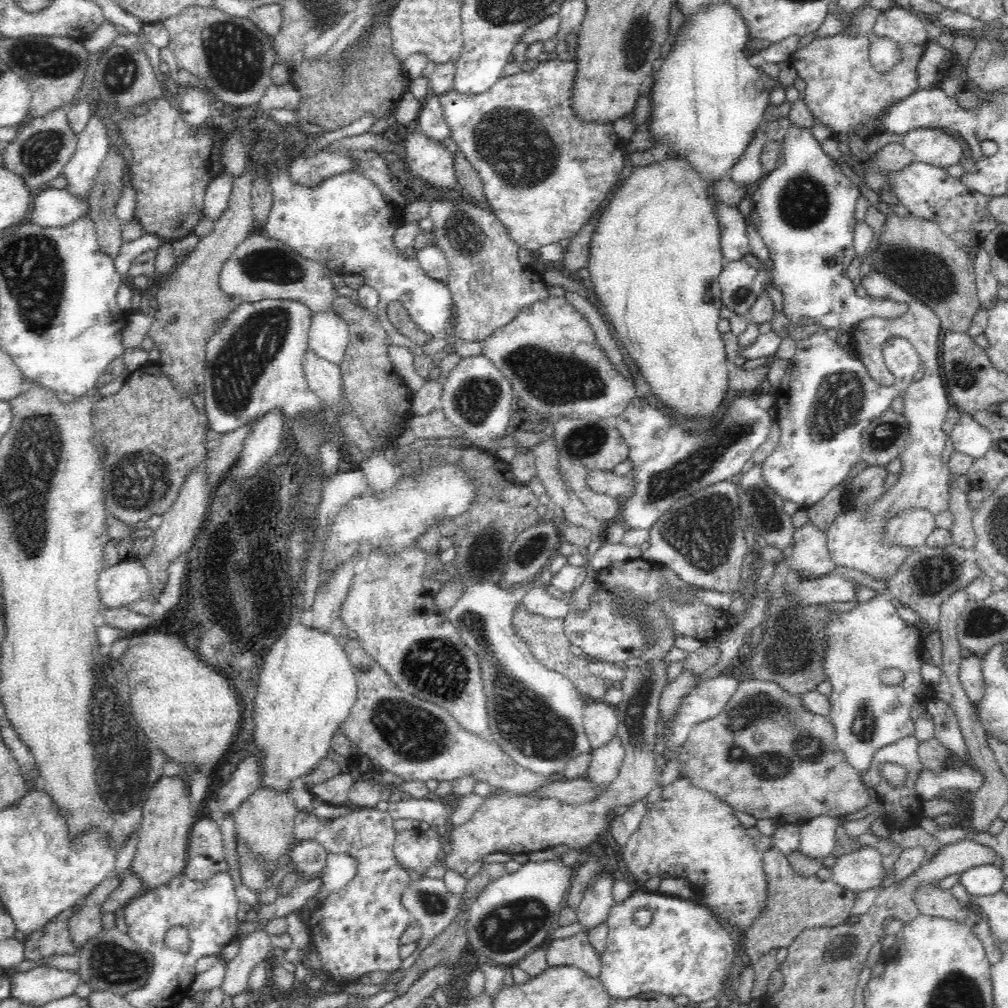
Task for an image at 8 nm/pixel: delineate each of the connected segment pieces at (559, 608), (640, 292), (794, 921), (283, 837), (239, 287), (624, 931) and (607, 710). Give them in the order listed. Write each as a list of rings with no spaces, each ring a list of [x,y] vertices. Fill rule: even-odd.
[[[537,582],[531,583],[519,604],[524,605],[526,610],[532,614],[550,618],[555,616],[564,617],[572,612],[568,601],[556,599],[546,591],[544,586]]]
[[[657,159],[650,165],[636,167],[630,176],[619,183],[612,192],[610,204],[603,210],[594,231],[591,232],[589,248],[587,252],[587,268],[594,286],[594,292],[605,306],[608,319],[616,326],[620,340],[626,344],[630,356],[636,360],[640,366],[640,372],[644,374],[644,380],[652,386],[652,392],[660,398],[662,404],[666,404],[674,414],[684,416],[684,418],[702,418],[702,420],[712,420],[712,416],[718,412],[718,408],[724,402],[724,396],[728,390],[729,372],[734,365],[728,362],[725,344],[722,340],[722,332],[718,330],[718,321],[721,319],[720,308],[721,288],[719,285],[719,274],[724,266],[724,255],[722,245],[720,245],[720,223],[716,219],[715,203],[716,198],[710,193],[712,189],[706,189],[706,185],[689,170],[689,166],[683,166],[676,160]]]
[[[776,847],[763,852],[763,871],[769,888],[769,900],[765,913],[745,932],[746,955],[754,963],[773,948],[789,948],[798,934],[807,929],[839,926],[853,916],[858,892],[846,891],[831,878],[828,881],[819,881],[816,876],[803,878],[794,872],[788,857]]]
[[[262,786],[233,812],[237,846],[246,846],[256,866],[268,876],[268,887],[272,886],[274,878],[278,878],[278,870],[290,862],[294,847],[298,846],[299,834],[295,833],[295,816],[298,812],[298,807],[287,792],[273,792]]]
[[[250,232],[224,262],[219,283],[224,293],[232,295],[238,303],[258,302],[265,298],[295,300],[306,304],[312,311],[323,311],[332,310],[337,296],[332,279],[318,262],[306,260],[290,246],[254,232]]]
[[[634,892],[628,900],[613,904],[607,917],[609,934],[607,946],[600,954],[602,969],[599,980],[611,997],[625,999],[646,992],[659,992],[666,996],[687,996],[692,1002],[704,1002],[709,998],[718,998],[724,988],[724,982],[736,958],[736,946],[732,934],[718,923],[717,916],[708,907],[696,899],[674,898],[652,892]],[[636,910],[650,910],[654,914],[647,928],[634,923]]]
[[[585,701],[583,727],[591,747],[596,750],[617,734],[618,715],[614,706],[603,701]]]

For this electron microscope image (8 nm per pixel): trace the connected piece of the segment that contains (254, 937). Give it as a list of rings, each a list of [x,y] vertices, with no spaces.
[[[258,928],[244,937],[238,955],[230,960],[226,976],[218,986],[224,991],[224,996],[234,997],[246,990],[252,969],[270,958],[273,952],[271,936],[264,928]]]

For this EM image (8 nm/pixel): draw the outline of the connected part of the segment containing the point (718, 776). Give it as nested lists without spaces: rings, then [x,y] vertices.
[[[745,676],[722,711],[714,718],[691,727],[677,756],[683,763],[684,777],[756,820],[769,818],[782,825],[802,824],[824,815],[853,816],[870,802],[870,795],[861,783],[860,772],[851,768],[836,744],[835,726],[830,718],[814,714],[805,707],[801,695],[790,694],[769,680]]]

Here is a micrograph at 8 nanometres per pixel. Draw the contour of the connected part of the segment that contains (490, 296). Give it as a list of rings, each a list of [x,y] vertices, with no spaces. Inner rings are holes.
[[[438,198],[432,202],[429,217],[433,220],[433,243],[444,251],[449,264],[449,274],[444,283],[448,285],[454,299],[452,334],[456,338],[480,343],[496,327],[506,326],[511,319],[516,318],[526,306],[548,298],[549,285],[541,272],[518,261],[520,246],[510,240],[506,228],[503,228],[490,210],[472,206],[468,202]]]

